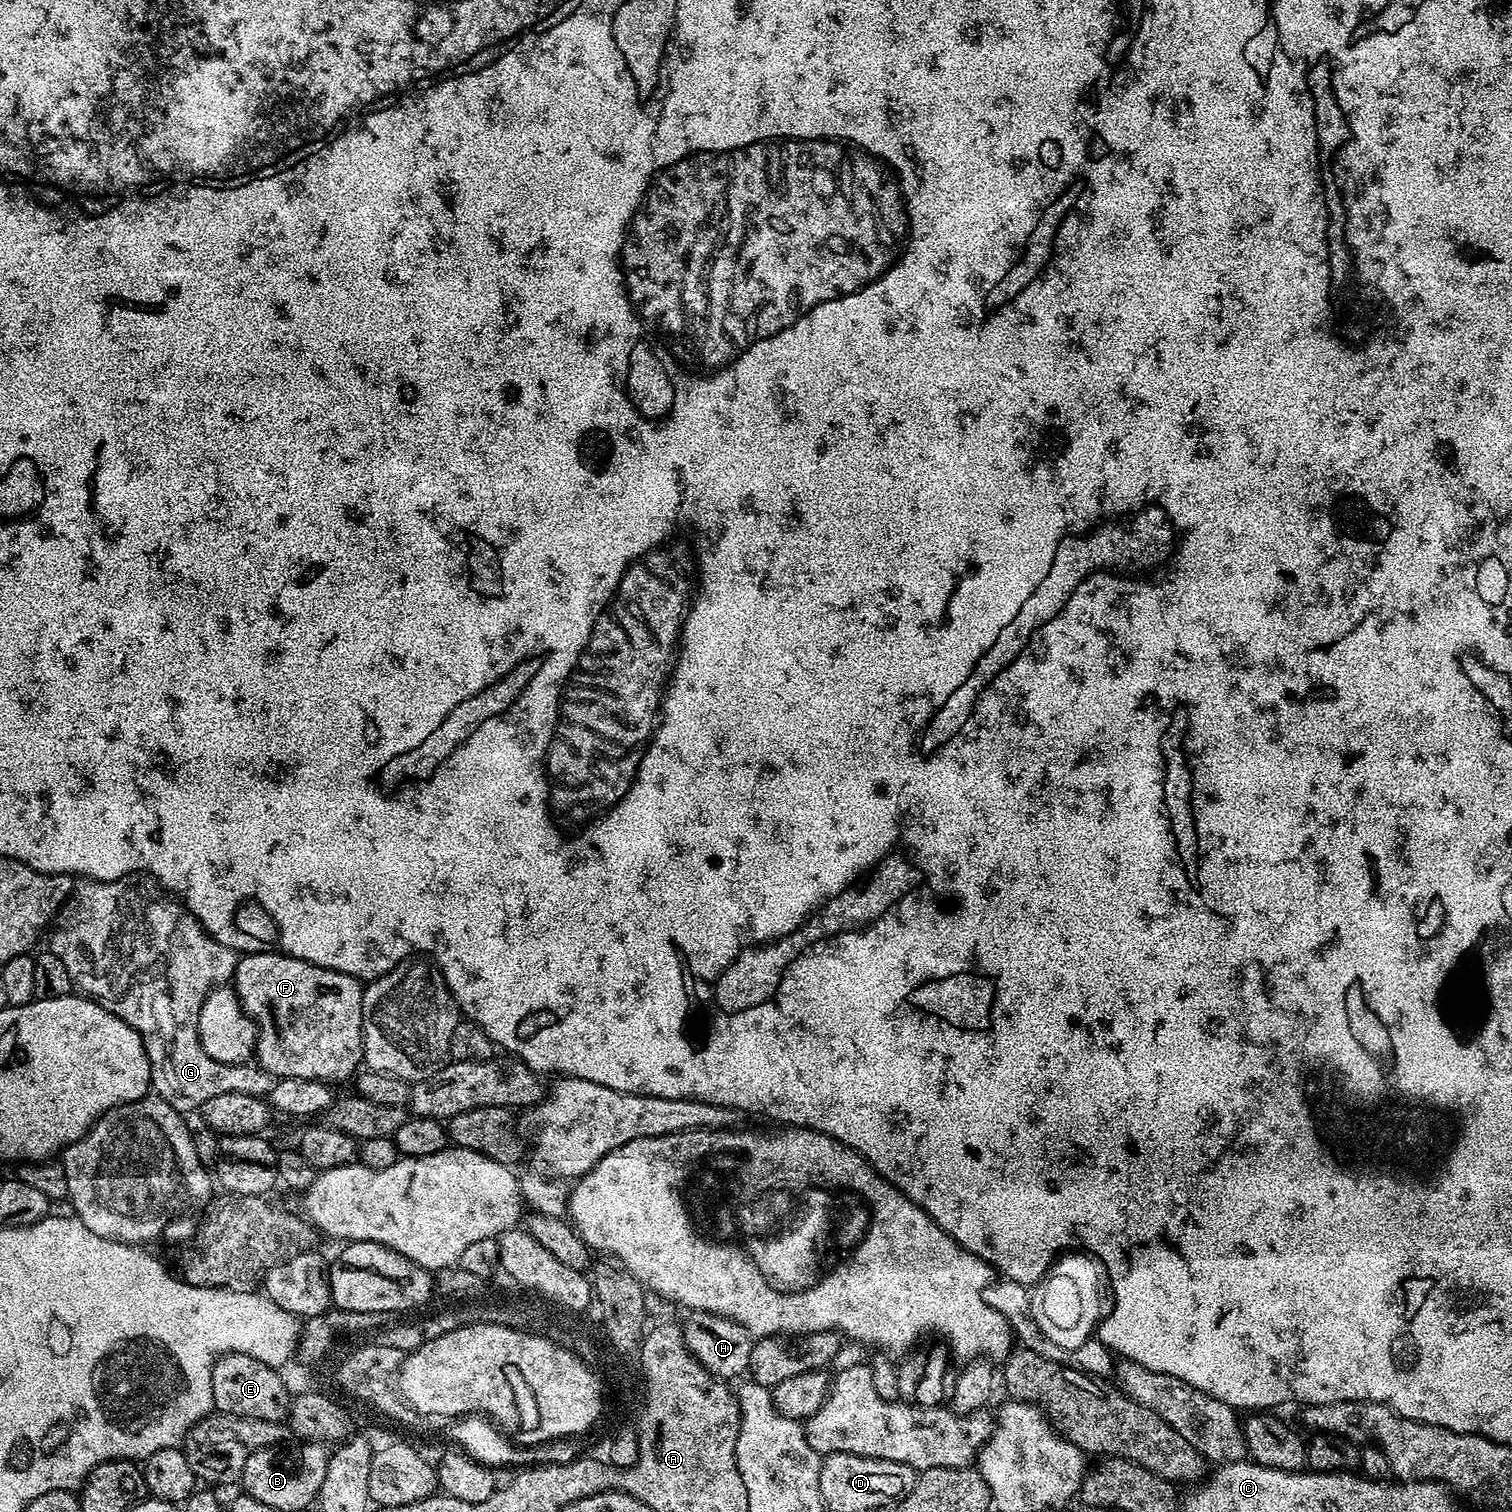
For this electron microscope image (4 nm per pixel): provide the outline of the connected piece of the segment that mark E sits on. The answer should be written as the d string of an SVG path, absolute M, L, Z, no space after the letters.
M240 1352L225 1354L212 1366L212 1402L217 1413L241 1416L243 1420L283 1421L290 1407L290 1395L281 1373Z

